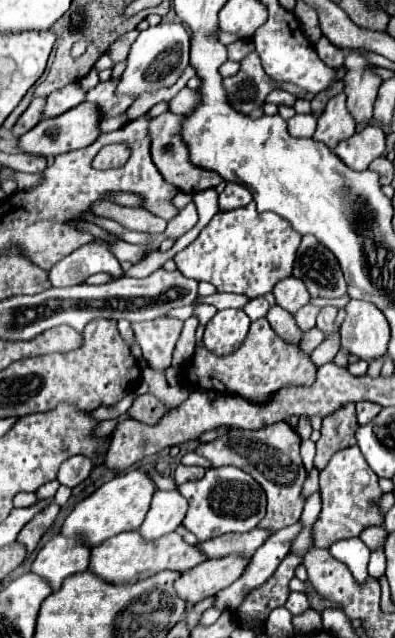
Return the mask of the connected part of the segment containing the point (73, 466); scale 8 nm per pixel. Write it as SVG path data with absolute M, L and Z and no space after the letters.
M75 455L75 457L69 457L67 461L63 461L63 465L59 467L57 479L59 479L59 483L63 483L67 487L75 487L83 479L87 479L89 473L91 473L91 461L89 461L89 457Z

